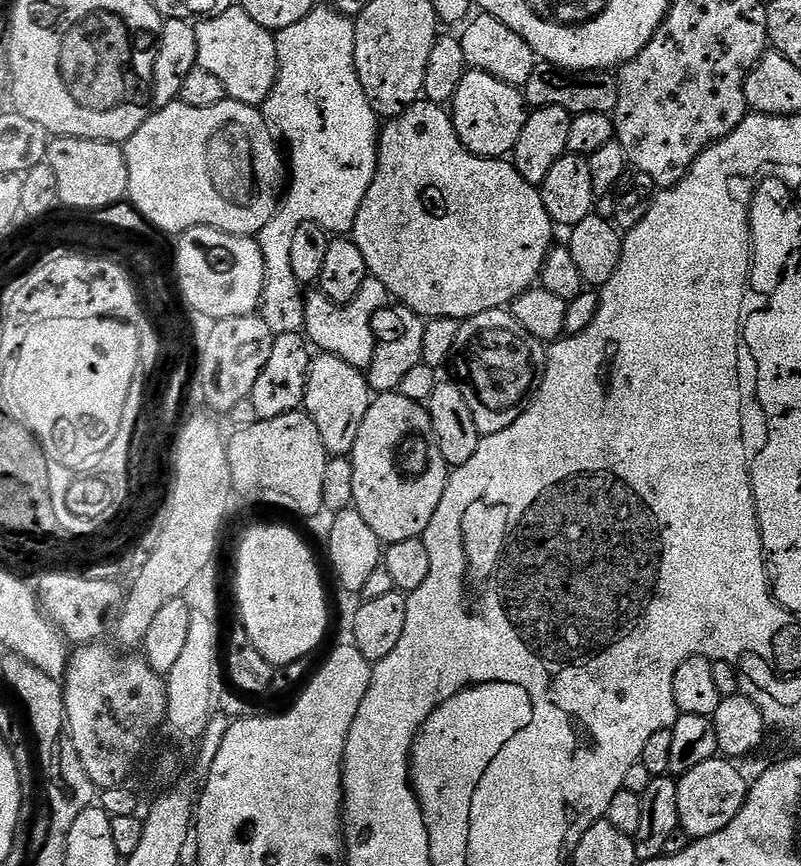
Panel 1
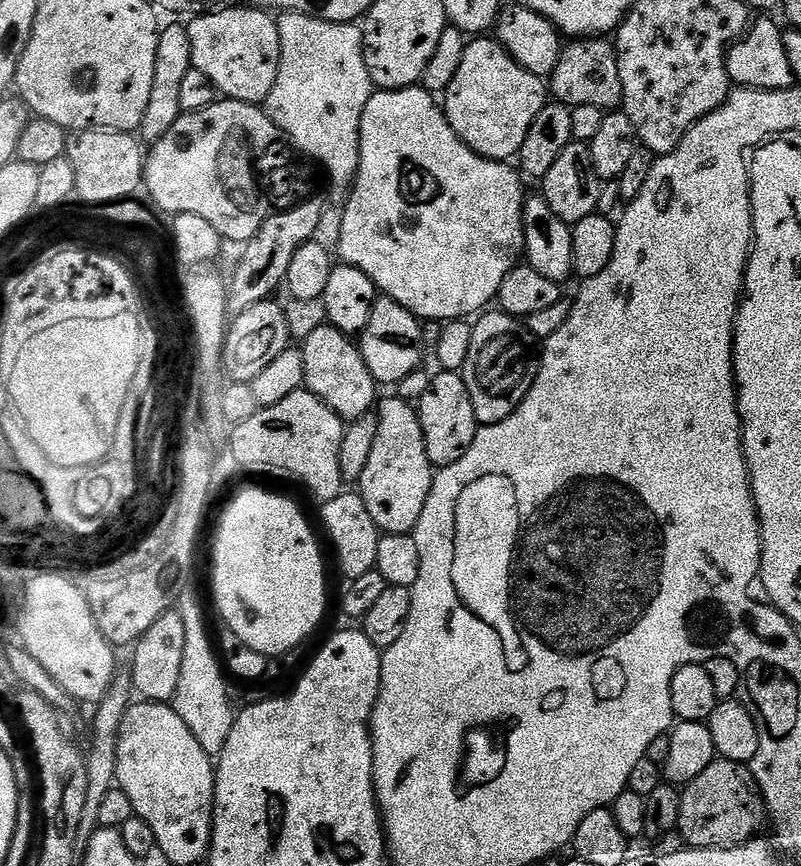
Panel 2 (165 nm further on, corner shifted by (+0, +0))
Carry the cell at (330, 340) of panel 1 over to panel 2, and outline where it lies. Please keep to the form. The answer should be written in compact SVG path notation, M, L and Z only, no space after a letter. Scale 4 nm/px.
M381 295L374 302L370 322L366 322L358 336L358 347L366 362L366 370L374 377L377 385L395 386L406 374L421 371L424 360L424 329L421 321L410 310L403 308L390 297Z

